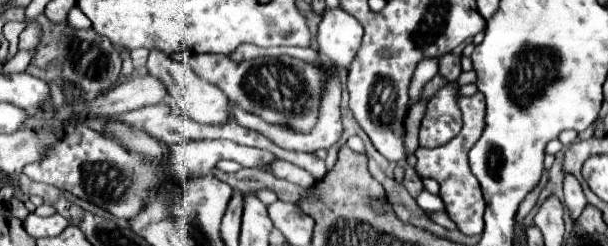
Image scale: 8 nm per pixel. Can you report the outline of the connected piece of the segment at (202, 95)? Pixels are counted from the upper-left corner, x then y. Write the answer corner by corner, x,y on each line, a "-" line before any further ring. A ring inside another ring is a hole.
151,51
149,59
147,59
147,73
165,85
177,111
181,115
185,115
187,119
201,123
201,125
223,125
231,119
231,107
229,107
227,95
221,89
217,89
215,85
209,85
207,81
199,79
187,65
173,61
169,55

